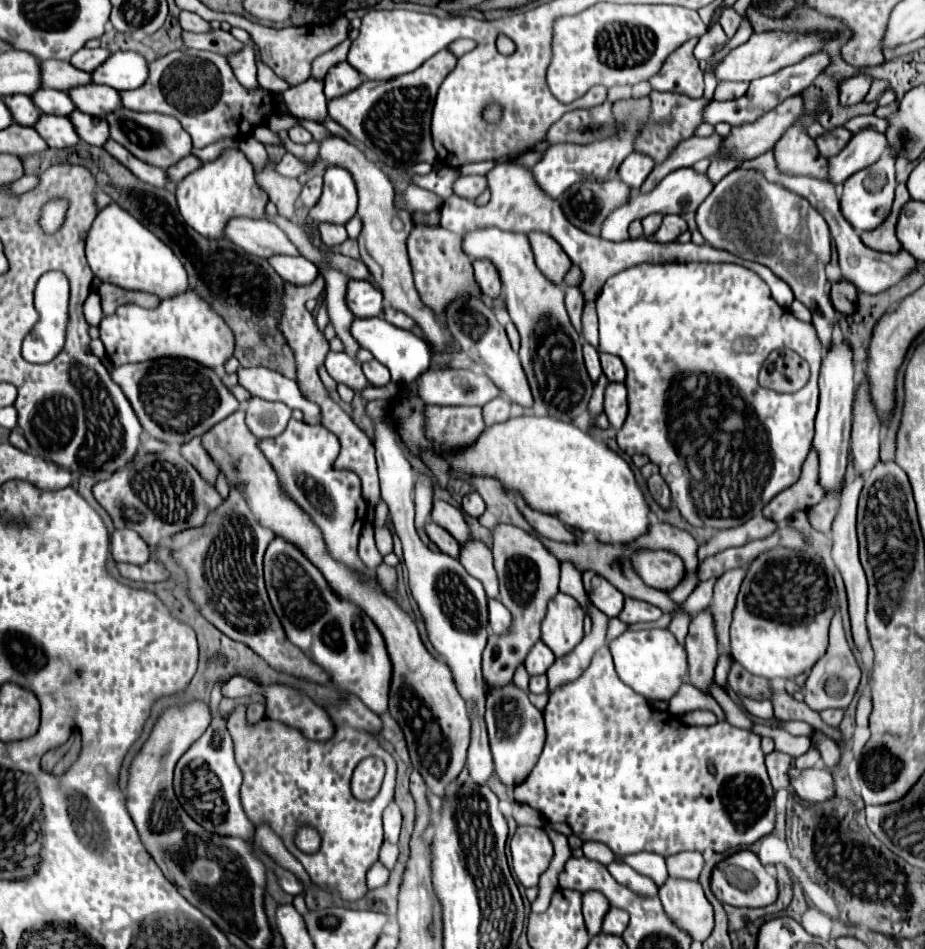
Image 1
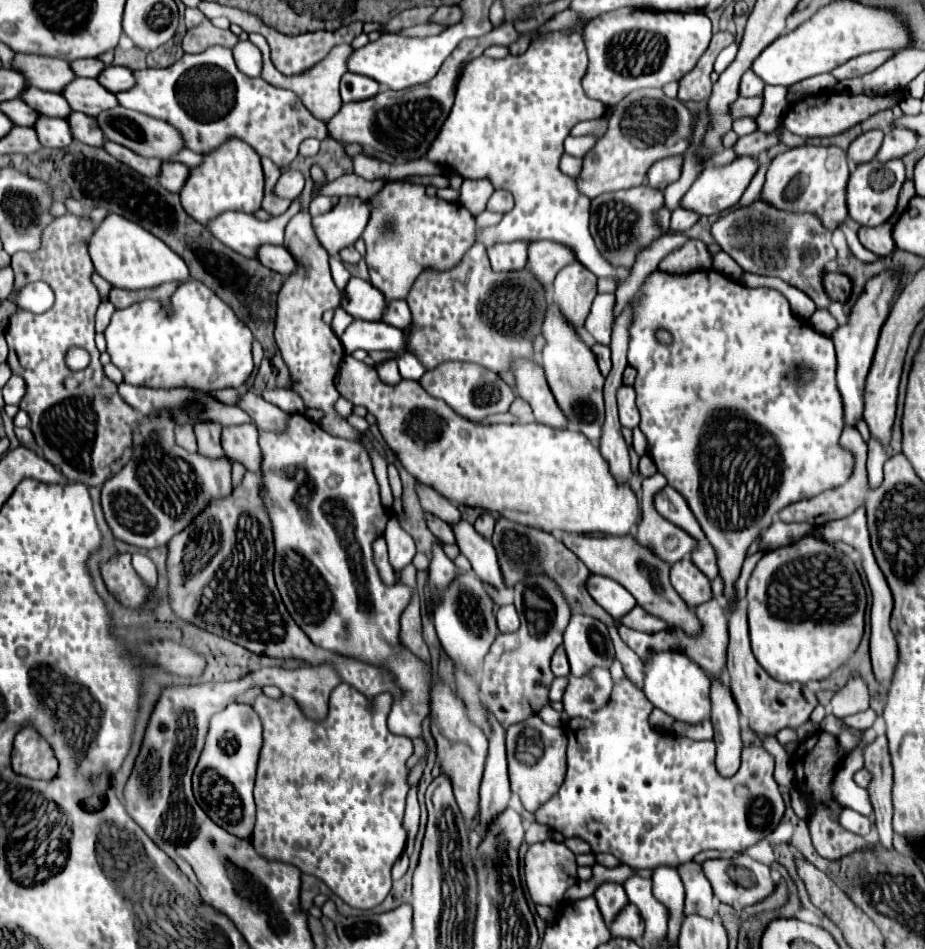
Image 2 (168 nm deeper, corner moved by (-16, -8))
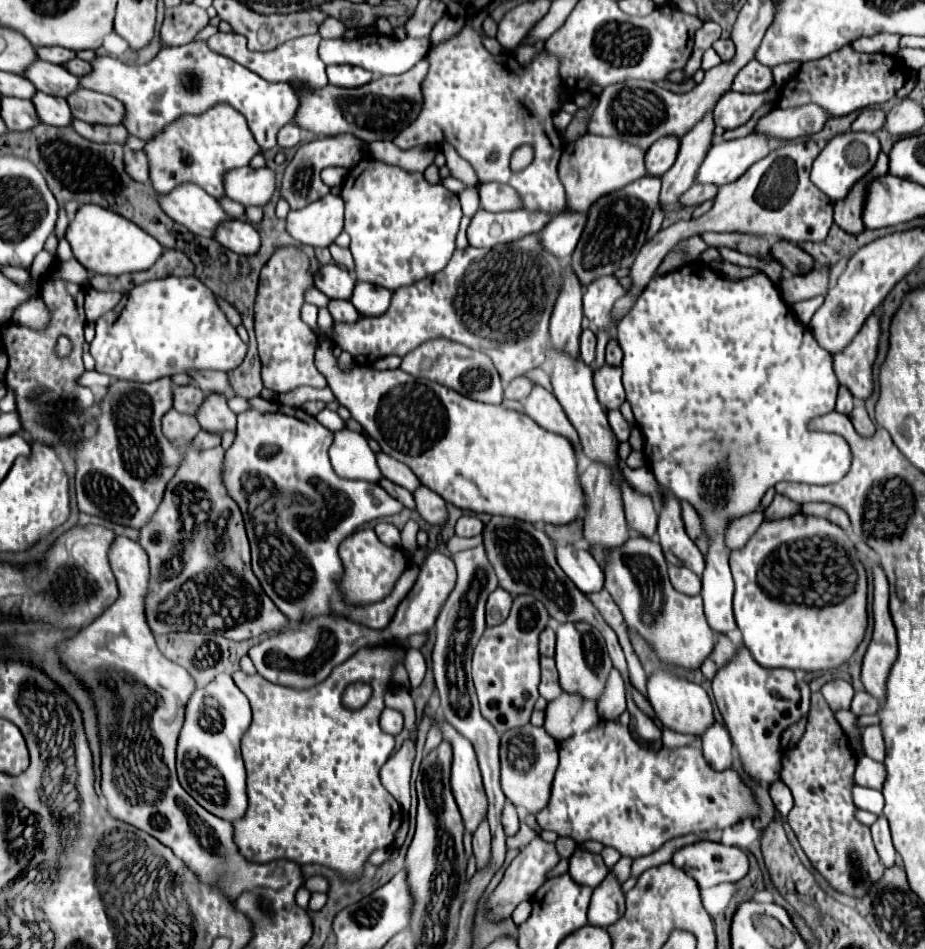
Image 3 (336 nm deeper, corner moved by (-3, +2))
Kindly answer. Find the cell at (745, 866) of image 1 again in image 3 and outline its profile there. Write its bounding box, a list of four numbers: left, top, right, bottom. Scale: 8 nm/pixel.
[671,840,749,888]

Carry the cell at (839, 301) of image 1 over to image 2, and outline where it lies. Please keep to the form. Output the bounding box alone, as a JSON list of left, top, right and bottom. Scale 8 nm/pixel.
[824,272,852,304]

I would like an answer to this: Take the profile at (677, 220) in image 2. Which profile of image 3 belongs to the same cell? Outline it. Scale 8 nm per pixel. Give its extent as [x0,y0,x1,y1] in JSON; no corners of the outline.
[681,184,717,206]

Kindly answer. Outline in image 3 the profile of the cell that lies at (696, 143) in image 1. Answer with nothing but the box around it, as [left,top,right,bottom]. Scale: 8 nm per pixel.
[757,104,829,138]

